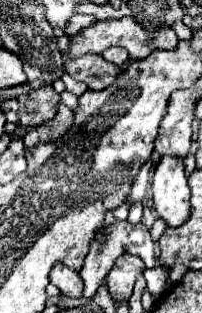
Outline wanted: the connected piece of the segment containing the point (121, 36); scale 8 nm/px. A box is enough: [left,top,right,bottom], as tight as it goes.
[64,17,178,61]

